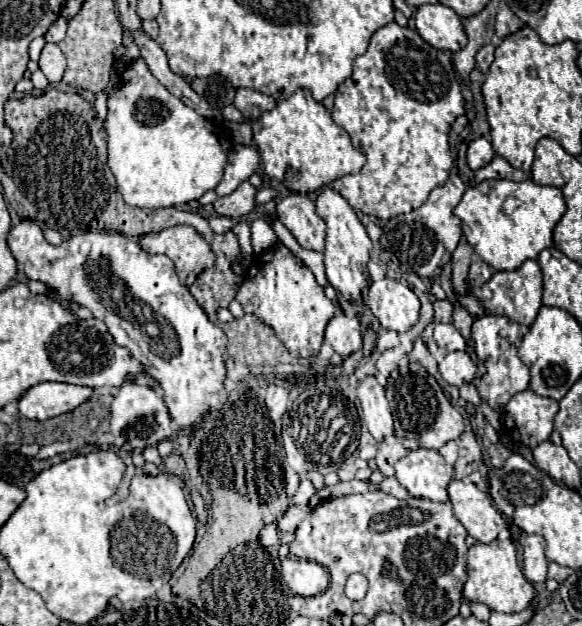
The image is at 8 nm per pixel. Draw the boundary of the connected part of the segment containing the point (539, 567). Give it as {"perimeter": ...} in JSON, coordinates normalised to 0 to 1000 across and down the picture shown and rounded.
{"perimeter":[[[899,853],[892,859],[899,872],[899,917],[912,930],[936,930],[940,923],[940,891],[936,891],[936,863],[923,853]]]}

